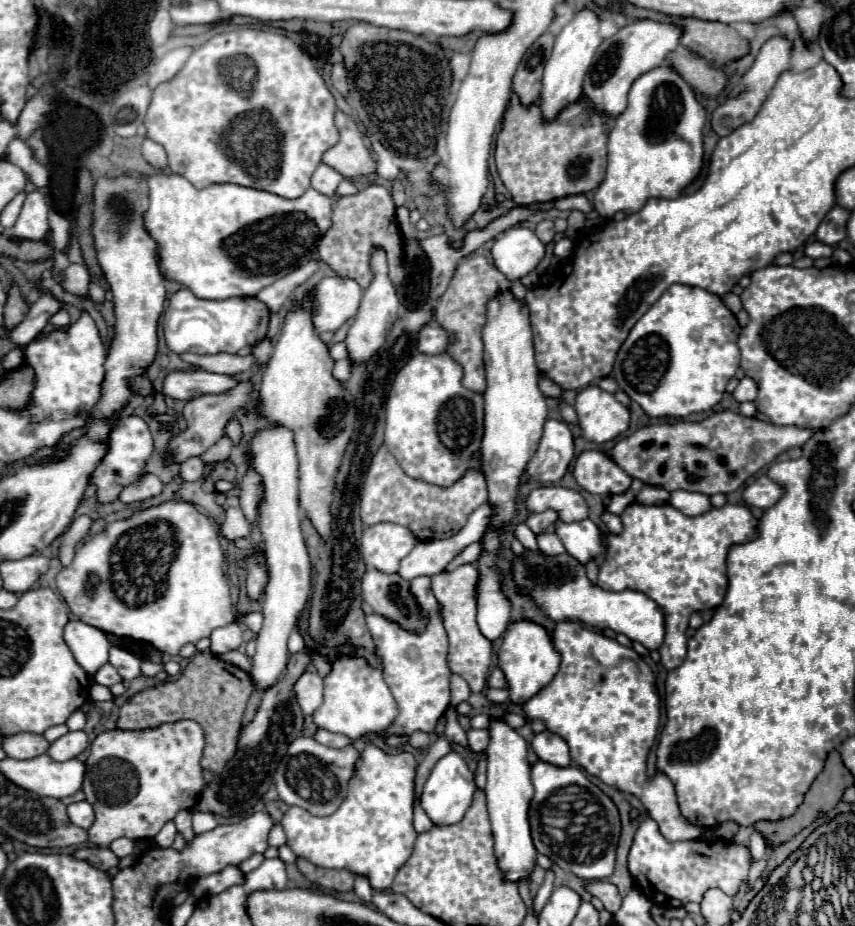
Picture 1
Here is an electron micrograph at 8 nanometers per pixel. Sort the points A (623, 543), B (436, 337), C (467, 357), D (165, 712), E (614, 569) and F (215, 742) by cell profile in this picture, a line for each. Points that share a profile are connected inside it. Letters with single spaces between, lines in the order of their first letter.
A E
B
C
D F

